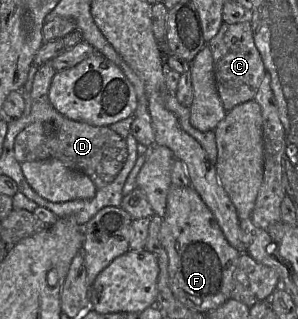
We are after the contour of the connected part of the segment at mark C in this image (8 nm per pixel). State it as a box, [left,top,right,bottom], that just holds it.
[208,19,266,111]

